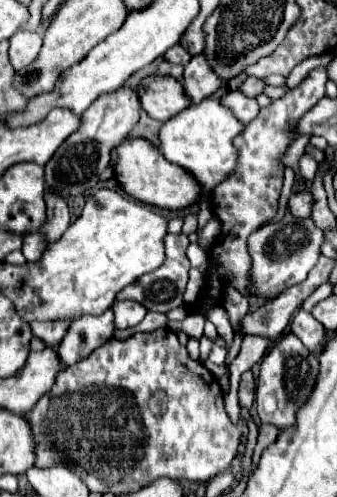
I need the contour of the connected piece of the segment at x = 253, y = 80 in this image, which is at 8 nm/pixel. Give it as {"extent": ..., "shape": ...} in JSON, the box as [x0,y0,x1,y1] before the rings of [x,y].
{"extent":[240,77,266,97],"shape":[[[248,77],[248,79],[242,83],[240,91],[248,93],[248,97],[258,97],[258,95],[264,93],[264,87],[266,87],[264,79],[260,79],[260,77]]]}

